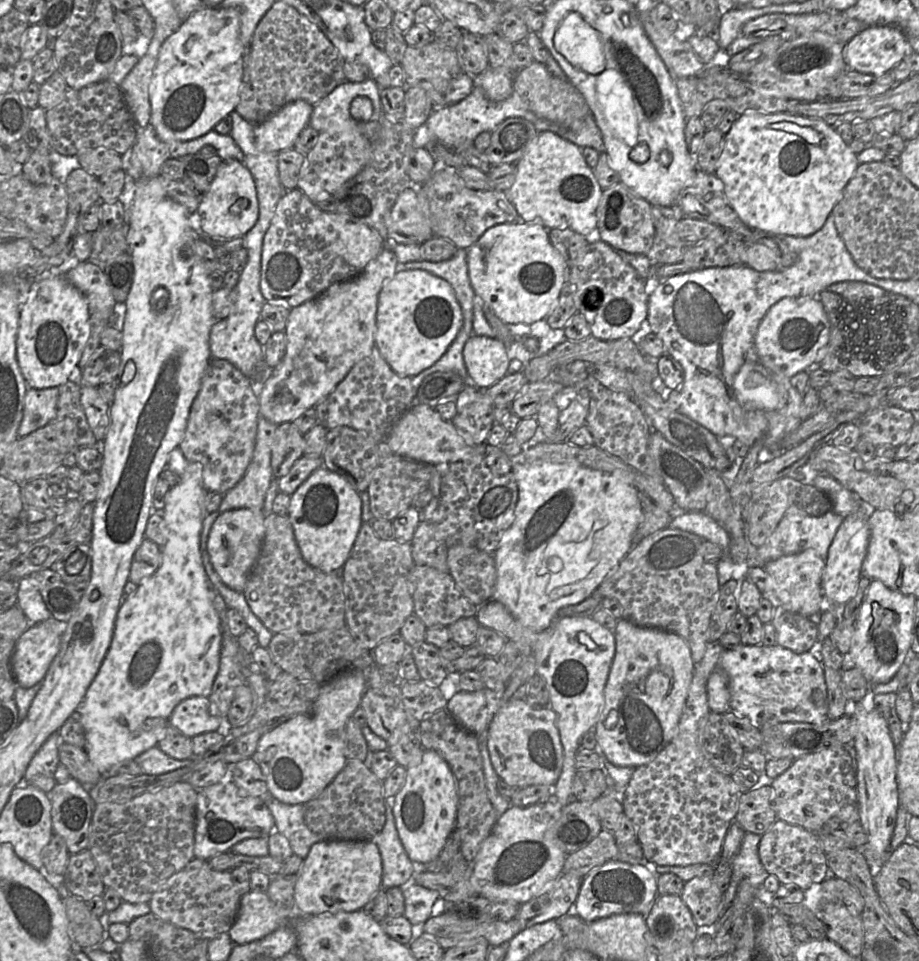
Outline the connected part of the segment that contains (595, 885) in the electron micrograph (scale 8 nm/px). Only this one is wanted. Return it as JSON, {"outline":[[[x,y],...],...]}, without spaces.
{"outline":[[[613,859],[592,869],[583,878],[573,912],[586,923],[616,914],[636,913],[646,916],[657,896],[657,875],[650,865]]]}

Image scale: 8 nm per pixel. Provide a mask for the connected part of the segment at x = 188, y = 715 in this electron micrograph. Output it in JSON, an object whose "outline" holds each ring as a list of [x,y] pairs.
{"outline":[[[192,696],[182,700],[173,710],[169,725],[192,738],[196,735],[224,730],[227,720],[217,714],[209,697]]]}

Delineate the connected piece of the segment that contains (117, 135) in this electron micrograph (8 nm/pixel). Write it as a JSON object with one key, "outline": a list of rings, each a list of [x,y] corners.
{"outline":[[[107,80],[80,89],[67,89],[64,99],[46,110],[51,150],[74,156],[86,149],[103,147],[124,155],[136,140],[137,126],[120,86]]]}

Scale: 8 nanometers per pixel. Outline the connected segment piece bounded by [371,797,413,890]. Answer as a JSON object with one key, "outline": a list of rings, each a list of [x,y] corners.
{"outline":[[[395,797],[385,802],[385,825],[371,840],[377,845],[382,859],[382,889],[404,885],[413,874],[413,861],[409,858],[395,825],[393,804]]]}

